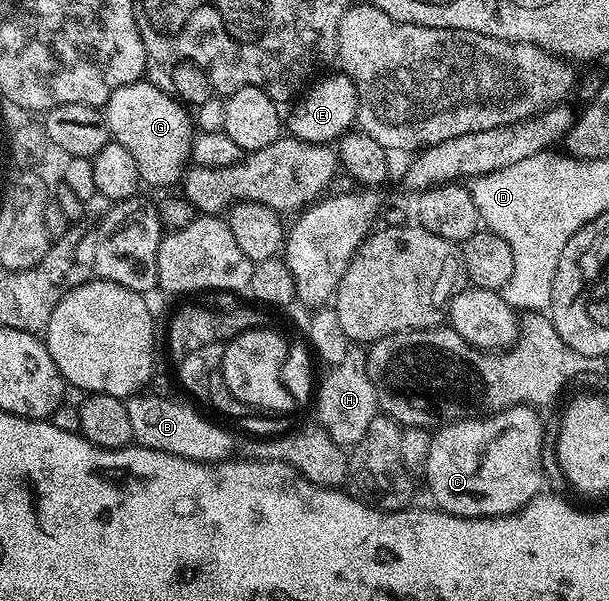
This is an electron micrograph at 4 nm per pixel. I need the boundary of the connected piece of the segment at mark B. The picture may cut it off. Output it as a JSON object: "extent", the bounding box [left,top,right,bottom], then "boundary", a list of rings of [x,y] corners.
{"extent":[126,394,235,464],"boundary":[[[139,394],[126,400],[134,440],[143,448],[174,454],[201,464],[221,464],[235,455],[234,440],[218,424],[205,420],[190,404],[165,400],[162,396]]]}

